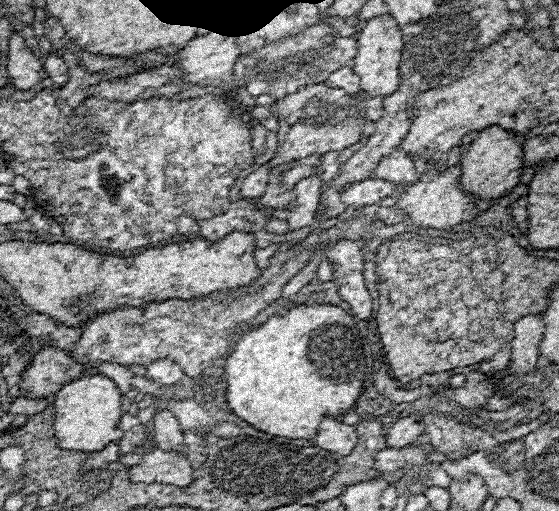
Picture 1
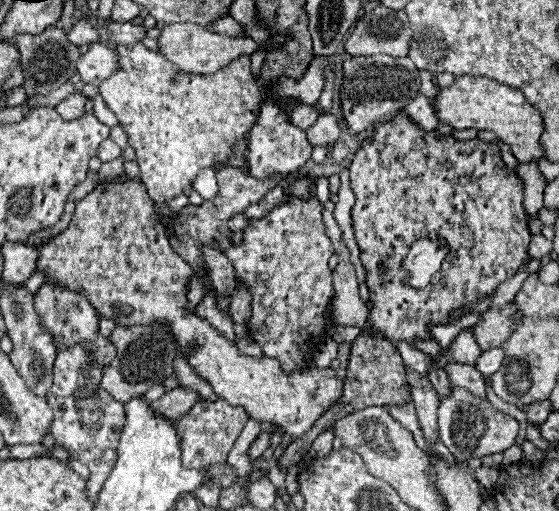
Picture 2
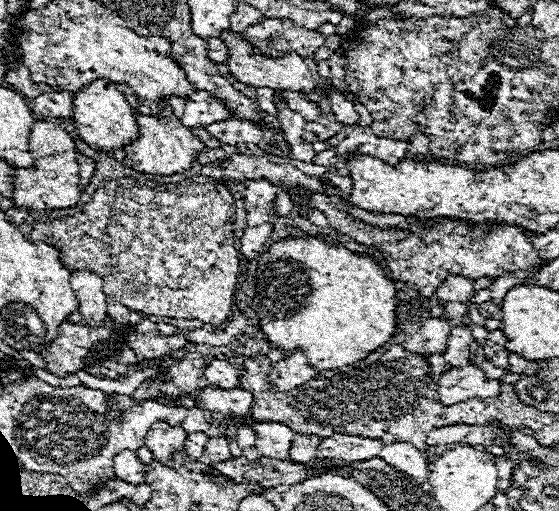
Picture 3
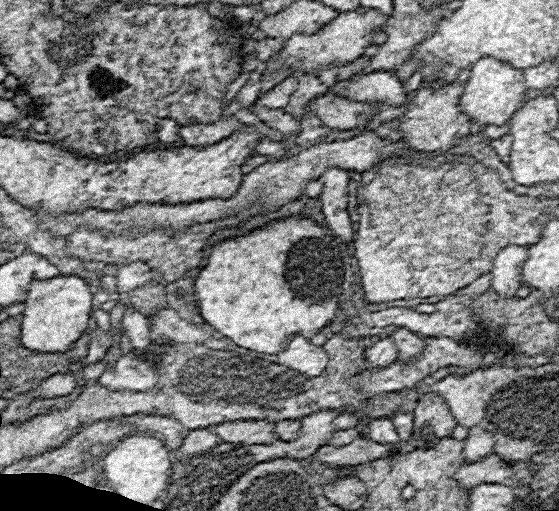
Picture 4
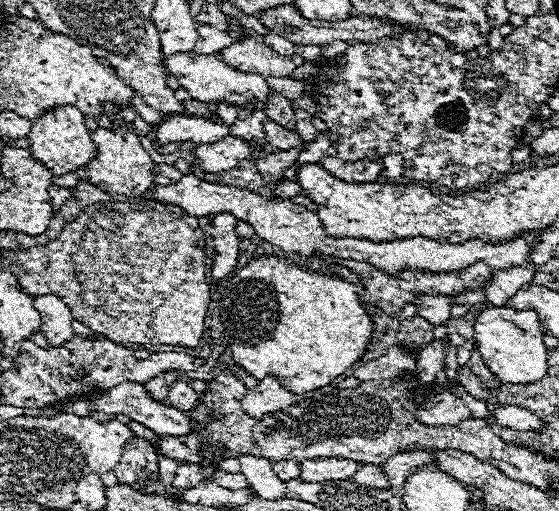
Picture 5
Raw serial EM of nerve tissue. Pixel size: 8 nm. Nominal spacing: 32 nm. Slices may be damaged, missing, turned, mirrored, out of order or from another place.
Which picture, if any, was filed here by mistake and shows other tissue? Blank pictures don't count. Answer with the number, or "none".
2

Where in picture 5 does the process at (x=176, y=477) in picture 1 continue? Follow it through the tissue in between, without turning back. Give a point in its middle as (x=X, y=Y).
(x=445, y=409)

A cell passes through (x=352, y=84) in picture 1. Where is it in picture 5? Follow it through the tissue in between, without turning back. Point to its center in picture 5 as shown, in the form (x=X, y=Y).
(x=212, y=39)

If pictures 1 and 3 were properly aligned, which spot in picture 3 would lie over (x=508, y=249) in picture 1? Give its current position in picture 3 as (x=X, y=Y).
(x=99, y=203)

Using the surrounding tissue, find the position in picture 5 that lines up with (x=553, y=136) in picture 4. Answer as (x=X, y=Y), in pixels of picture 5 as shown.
(x=6, y=188)

